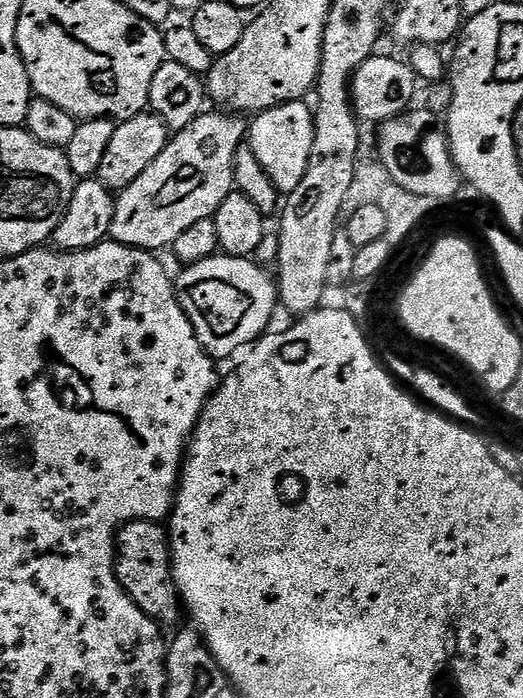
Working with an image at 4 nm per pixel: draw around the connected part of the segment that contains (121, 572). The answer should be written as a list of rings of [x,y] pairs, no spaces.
[[[132,520],[116,533],[116,577],[126,590],[126,594],[139,606],[150,619],[161,626],[179,625],[182,620],[182,605],[176,583],[172,580],[172,545],[168,538],[168,529],[155,520]]]

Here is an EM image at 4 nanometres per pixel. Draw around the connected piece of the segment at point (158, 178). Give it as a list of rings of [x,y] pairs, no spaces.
[[[228,110],[212,111],[216,112],[201,112],[198,118],[194,118],[194,122],[190,122],[190,126],[175,133],[162,150],[162,154],[158,154],[158,158],[154,158],[154,162],[146,166],[146,171],[134,178],[134,182],[130,182],[130,186],[116,196],[111,239],[120,244],[128,244],[132,248],[167,249],[174,242],[174,238],[194,226],[194,222],[215,217],[218,206],[222,206],[222,202],[226,202],[226,198],[234,190],[234,154],[240,149],[240,145],[245,143],[250,124],[243,115],[233,114]]]

